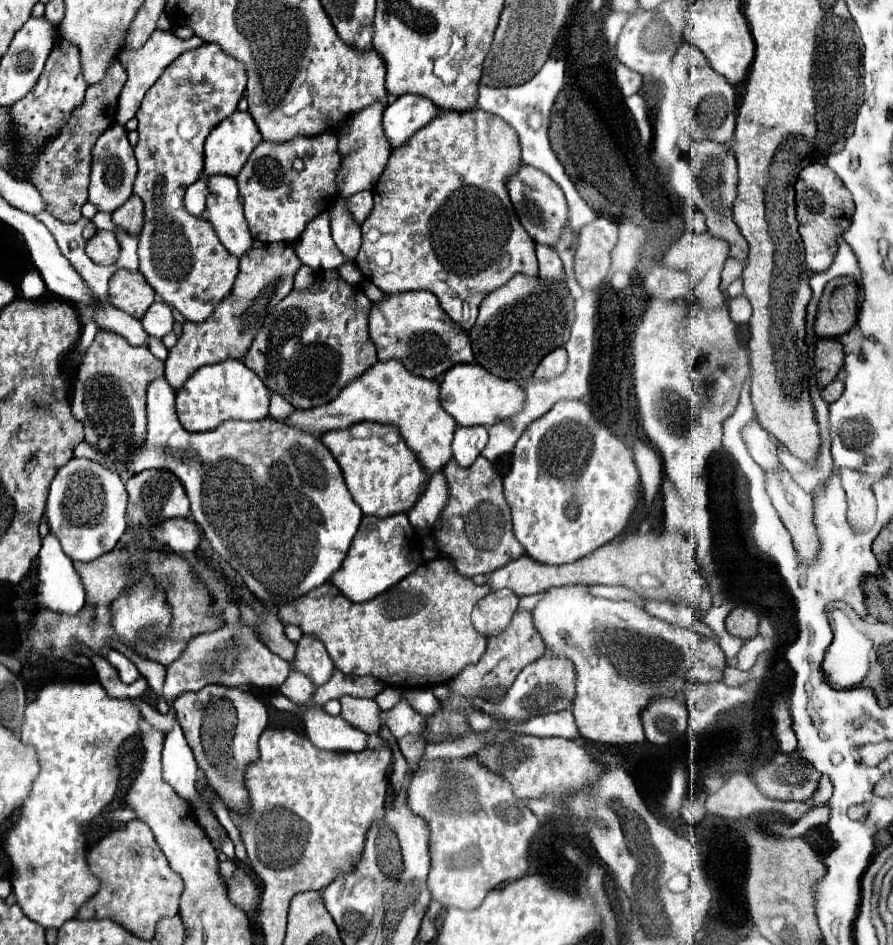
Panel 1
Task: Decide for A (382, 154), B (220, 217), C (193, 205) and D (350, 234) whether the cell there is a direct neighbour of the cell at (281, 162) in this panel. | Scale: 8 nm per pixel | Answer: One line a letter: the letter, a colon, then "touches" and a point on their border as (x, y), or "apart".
A: touches (339, 166)
B: touches (243, 210)
C: apart
D: touches (333, 204)

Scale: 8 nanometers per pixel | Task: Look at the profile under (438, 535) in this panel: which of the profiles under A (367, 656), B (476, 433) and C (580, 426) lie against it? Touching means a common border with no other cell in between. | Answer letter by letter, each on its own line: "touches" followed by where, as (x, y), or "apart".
A: touches (454, 567)
B: touches (462, 465)
C: touches (512, 523)

